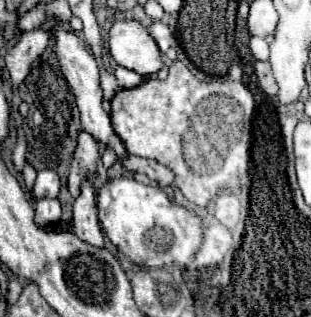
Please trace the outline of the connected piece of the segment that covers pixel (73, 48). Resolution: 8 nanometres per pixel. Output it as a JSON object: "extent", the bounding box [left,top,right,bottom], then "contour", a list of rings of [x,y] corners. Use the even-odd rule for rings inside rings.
{"extent":[51,24,127,156],"contour":[[[57,24],[55,28],[51,28],[51,38],[55,40],[55,56],[59,58],[59,64],[61,64],[61,72],[63,76],[67,78],[75,98],[77,98],[77,106],[79,106],[79,112],[81,112],[81,126],[97,140],[97,142],[103,142],[103,144],[109,144],[117,156],[125,156],[127,150],[123,146],[123,142],[119,140],[119,136],[115,134],[113,126],[111,126],[111,118],[103,112],[101,108],[101,100],[103,100],[103,88],[101,88],[101,80],[99,80],[99,66],[93,58],[91,52],[87,52],[87,46],[85,46],[85,40],[81,36],[77,36],[73,30],[67,30],[63,28],[61,24]]]}

